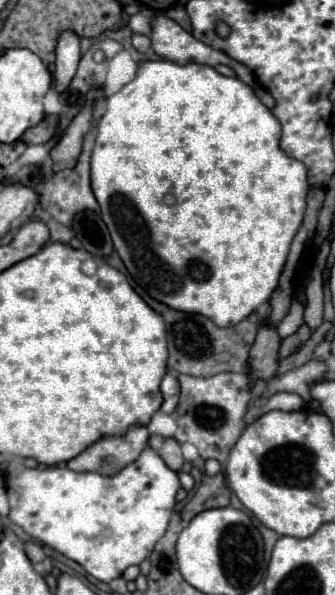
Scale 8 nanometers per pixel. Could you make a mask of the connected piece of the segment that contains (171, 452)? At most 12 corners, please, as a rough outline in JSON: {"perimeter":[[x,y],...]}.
{"perimeter":[[151,435],[149,447],[157,449],[169,469],[183,467],[181,445],[171,437]]}

